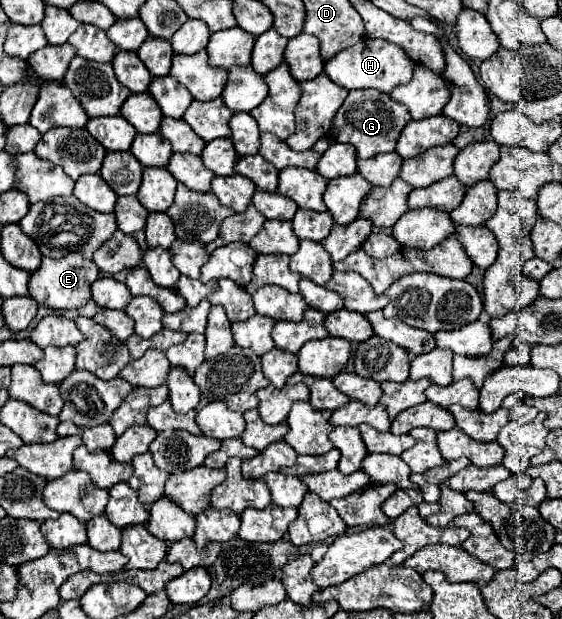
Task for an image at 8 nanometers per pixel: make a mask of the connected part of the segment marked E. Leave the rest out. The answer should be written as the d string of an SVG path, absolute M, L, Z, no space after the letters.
M68 253L60 259L42 257L42 265L32 273L28 283L28 295L38 301L40 305L52 307L52 309L78 309L88 303L92 297L90 285L98 279L100 269L92 259L86 259L82 253Z

